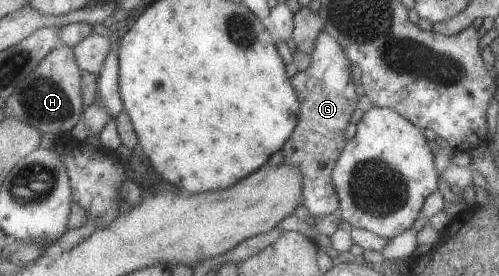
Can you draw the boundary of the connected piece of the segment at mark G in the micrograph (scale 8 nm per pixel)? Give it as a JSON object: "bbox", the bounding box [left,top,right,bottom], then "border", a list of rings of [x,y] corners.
{"bbox":[282,31,359,219],"border":[[[322,31],[315,38],[310,53],[310,66],[290,78],[300,110],[291,135],[282,145],[283,164],[299,168],[302,173],[301,205],[305,206],[311,219],[333,214],[338,209],[338,197],[330,175],[345,145],[344,129],[359,98],[355,93],[356,85],[350,80],[349,64],[343,48]]]}

